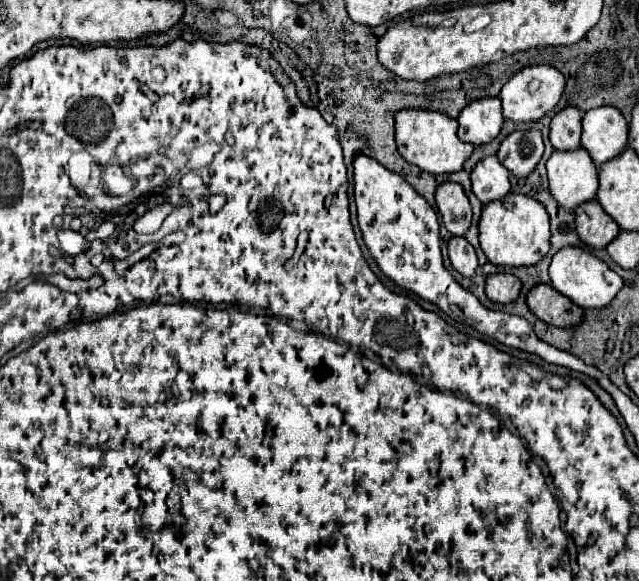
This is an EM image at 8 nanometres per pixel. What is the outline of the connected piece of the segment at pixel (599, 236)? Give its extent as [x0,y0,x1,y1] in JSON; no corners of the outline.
[575,201,619,249]

